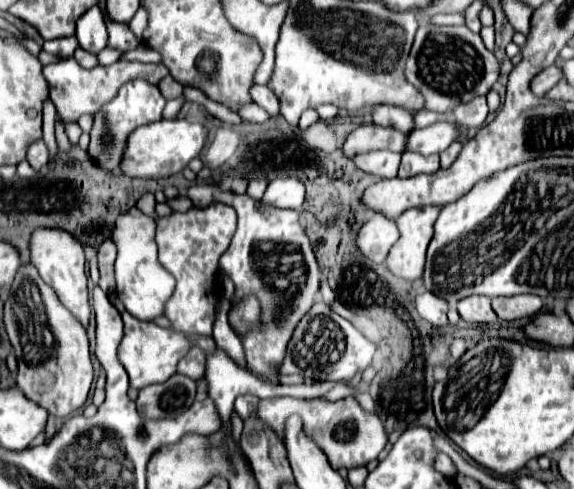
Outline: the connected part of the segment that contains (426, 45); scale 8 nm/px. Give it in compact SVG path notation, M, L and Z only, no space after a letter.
M427 24L419 26L415 34L415 44L405 64L405 78L423 94L425 110L449 112L457 104L485 96L499 78L499 62L483 46L481 36L473 34L465 24L451 28Z

